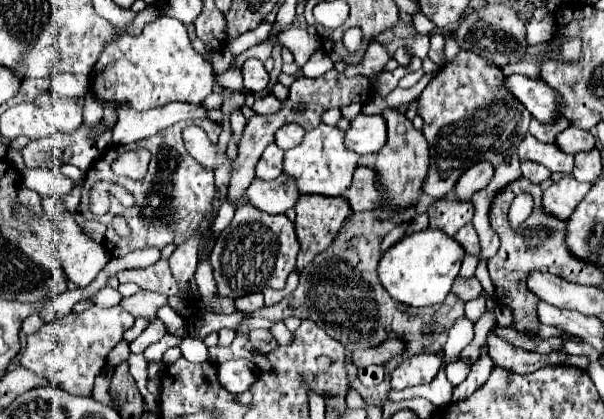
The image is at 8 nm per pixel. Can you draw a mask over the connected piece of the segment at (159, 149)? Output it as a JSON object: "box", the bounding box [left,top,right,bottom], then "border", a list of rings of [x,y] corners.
{"box":[80,118,220,260],"border":[[[200,118],[200,120],[184,120],[178,122],[176,126],[168,126],[166,130],[162,130],[160,134],[146,138],[144,140],[144,148],[152,154],[150,166],[148,166],[148,174],[144,176],[144,180],[130,180],[130,178],[110,178],[104,176],[100,166],[90,166],[90,170],[86,172],[84,178],[84,186],[80,190],[82,198],[80,198],[80,214],[84,218],[94,218],[88,216],[88,190],[96,180],[112,180],[118,184],[124,184],[126,190],[130,190],[130,194],[134,196],[136,204],[132,208],[128,208],[128,212],[122,212],[130,224],[132,234],[128,238],[118,238],[114,234],[112,228],[106,230],[104,236],[104,246],[108,250],[110,256],[120,258],[126,256],[128,252],[132,252],[132,248],[164,248],[168,244],[176,244],[180,246],[182,242],[190,240],[196,236],[200,222],[204,218],[210,216],[210,224],[208,228],[200,234],[200,244],[198,244],[198,260],[202,260],[206,254],[210,254],[212,246],[214,246],[214,234],[212,234],[212,224],[216,220],[216,212],[212,210],[212,200],[216,194],[216,184],[214,184],[214,172],[206,170],[204,166],[200,166],[186,150],[184,140],[182,140],[182,130],[190,124],[196,124],[200,128],[206,130],[206,134],[210,136],[210,140],[218,140],[220,136],[220,126],[216,122],[212,122],[210,118]]]}

